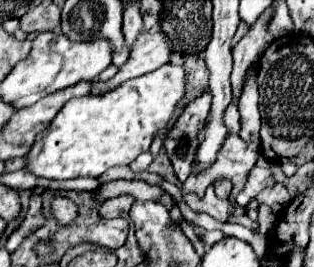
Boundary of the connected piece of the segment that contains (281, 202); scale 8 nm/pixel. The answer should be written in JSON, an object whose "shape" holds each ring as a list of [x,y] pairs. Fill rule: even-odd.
{"shape":[[[275,183],[271,189],[261,191],[255,199],[259,201],[259,205],[267,205],[267,207],[271,207],[273,213],[277,213],[277,211],[283,211],[287,207],[289,193],[287,193],[287,187],[283,183]]]}

